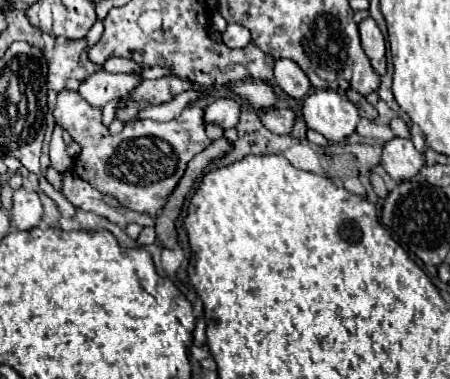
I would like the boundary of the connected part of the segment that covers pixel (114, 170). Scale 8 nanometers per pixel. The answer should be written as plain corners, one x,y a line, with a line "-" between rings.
64,89
62,93
58,93
54,119
72,135
76,143
82,145
82,151
74,159
72,173
90,183
100,193
112,195
124,207
156,217
160,213
160,207
164,207
164,199
180,181
186,163
210,145
210,139
204,131
202,109
198,105
188,105
182,115
166,123
140,119
128,123
114,137
102,125
100,115
102,111
88,107
88,103
80,99
78,91

